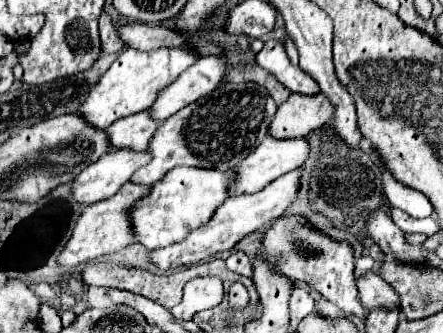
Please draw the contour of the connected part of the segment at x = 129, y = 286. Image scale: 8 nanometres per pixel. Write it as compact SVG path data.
M212 260L208 264L198 264L198 266L192 266L192 268L186 268L186 270L178 270L178 272L172 272L172 274L166 274L166 276L156 276L148 270L138 270L138 268L122 268L122 266L114 266L112 262L96 262L96 264L90 264L86 266L84 274L82 274L82 280L88 284L88 286L106 286L106 288L118 288L118 290L128 290L128 292L134 292L134 294L142 294L146 298L152 298L154 302L162 304L164 308L174 308L178 304L178 300L182 300L182 288L188 280L192 278L198 278L198 276L218 276L222 282L224 282L224 288L230 288L232 282L242 282L242 284L248 284L248 292L250 292L250 304L256 304L258 302L258 296L256 296L256 288L252 286L252 282L244 276L236 276L232 274L224 260Z

